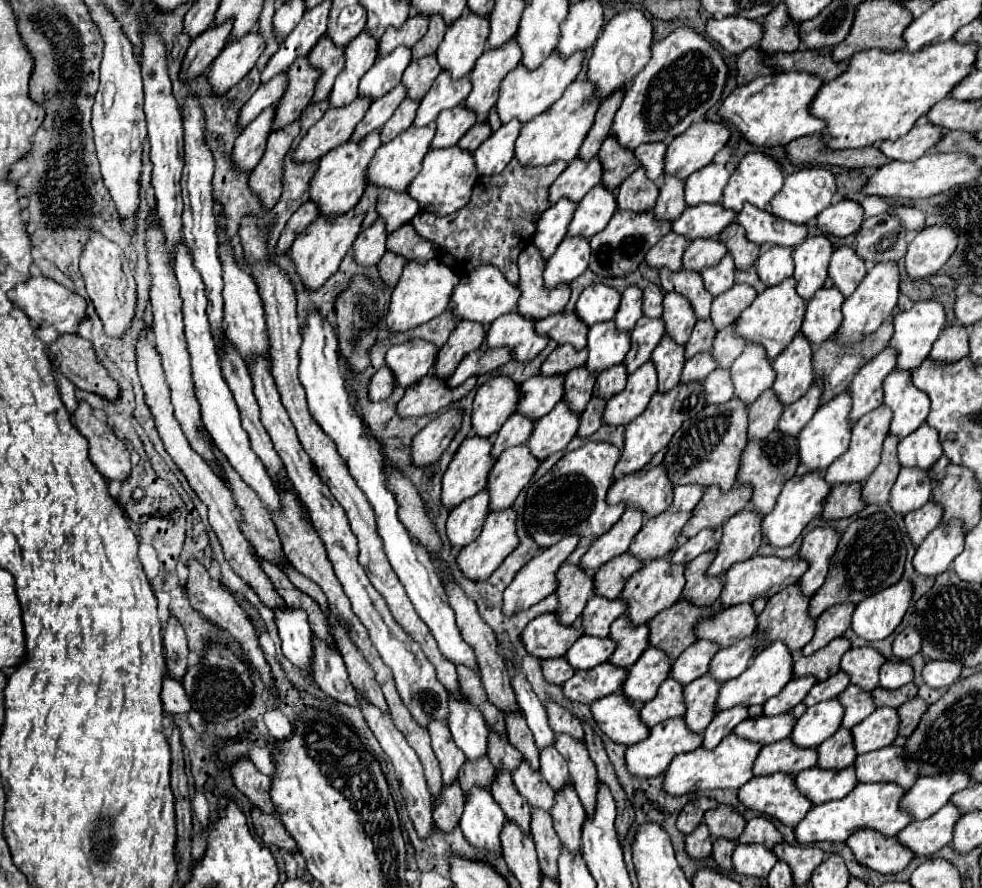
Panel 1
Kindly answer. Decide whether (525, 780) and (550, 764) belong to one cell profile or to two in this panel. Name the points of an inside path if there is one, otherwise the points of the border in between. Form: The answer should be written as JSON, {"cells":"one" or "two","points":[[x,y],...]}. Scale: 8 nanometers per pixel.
{"cells":"two","points":[[539,773],[543,776],[543,779],[547,781],[548,786],[551,786],[552,790],[556,791],[556,794]]}

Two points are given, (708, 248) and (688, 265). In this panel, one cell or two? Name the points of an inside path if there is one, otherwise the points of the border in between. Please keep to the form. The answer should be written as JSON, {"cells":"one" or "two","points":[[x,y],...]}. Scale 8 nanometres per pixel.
{"cells":"one","points":[[690,264]]}

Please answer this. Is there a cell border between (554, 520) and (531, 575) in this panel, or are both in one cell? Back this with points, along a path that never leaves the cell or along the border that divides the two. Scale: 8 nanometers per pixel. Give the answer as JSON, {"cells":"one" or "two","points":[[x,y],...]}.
{"cells":"two","points":[[540,550],[547,550],[549,547],[555,546],[559,541],[561,541],[561,539],[564,538],[580,538]]}

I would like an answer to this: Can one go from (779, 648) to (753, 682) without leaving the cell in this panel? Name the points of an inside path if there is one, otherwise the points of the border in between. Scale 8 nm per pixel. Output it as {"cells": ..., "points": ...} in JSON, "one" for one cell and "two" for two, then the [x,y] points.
{"cells":"one","points":[[752,681]]}

